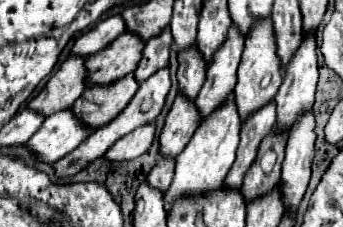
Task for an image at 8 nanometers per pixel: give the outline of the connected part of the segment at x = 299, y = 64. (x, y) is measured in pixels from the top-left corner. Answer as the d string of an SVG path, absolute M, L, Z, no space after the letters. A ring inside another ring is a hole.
M302 31L302 41L294 59L284 69L284 81L274 97L278 105L278 129L290 129L298 115L308 111L314 103L314 91L318 81L318 57L316 39L312 31Z

